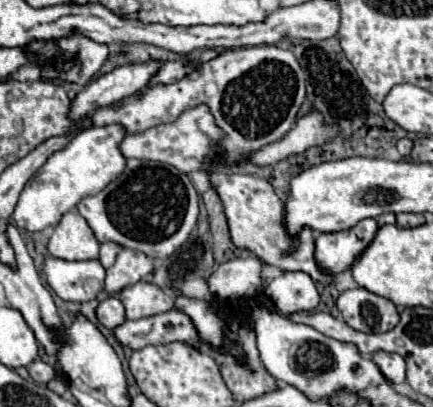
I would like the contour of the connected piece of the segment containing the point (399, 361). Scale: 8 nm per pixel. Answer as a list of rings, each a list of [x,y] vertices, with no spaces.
[[[376,352],[374,362],[392,384],[402,384],[406,380],[406,364],[402,356],[390,352]]]

